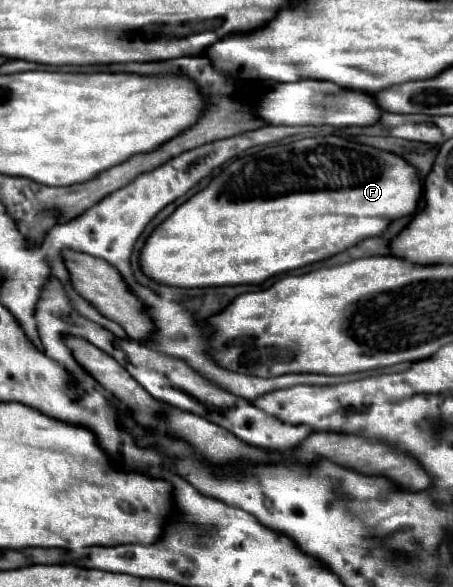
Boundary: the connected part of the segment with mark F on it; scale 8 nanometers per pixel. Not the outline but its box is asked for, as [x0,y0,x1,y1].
[139,136,421,288]

